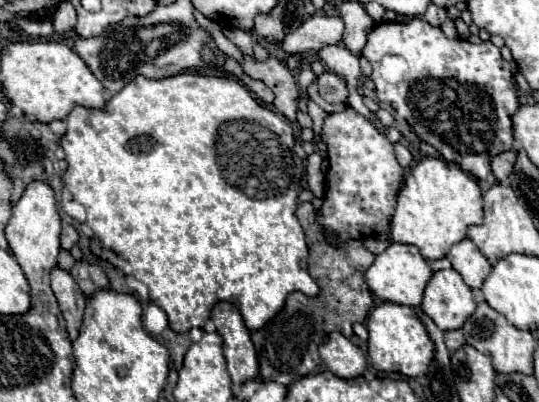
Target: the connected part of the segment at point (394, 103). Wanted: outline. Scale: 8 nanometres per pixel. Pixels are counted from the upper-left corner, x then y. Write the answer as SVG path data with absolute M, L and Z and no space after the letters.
M410 18L410 22L384 22L374 26L362 56L372 64L370 78L376 86L380 104L402 116L416 136L434 146L446 162L456 162L464 172L478 180L486 180L490 174L490 160L512 148L512 116L520 108L520 102L510 64L500 56L500 50L492 42L470 44L462 38L450 40L440 28L430 26L426 20Z

